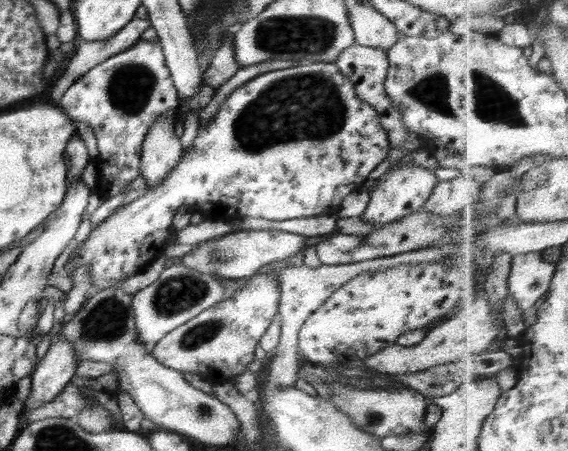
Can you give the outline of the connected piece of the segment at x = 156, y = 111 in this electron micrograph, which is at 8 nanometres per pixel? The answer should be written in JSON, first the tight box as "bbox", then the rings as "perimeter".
{"bbox":[57,39,182,199],"perimeter":[[[140,39],[136,45],[112,55],[110,59],[104,60],[74,80],[74,83],[70,84],[68,90],[62,94],[57,105],[75,123],[83,121],[92,127],[98,145],[98,156],[94,159],[100,181],[98,193],[103,199],[108,199],[124,193],[128,185],[140,176],[140,153],[148,128],[152,128],[152,122],[158,116],[175,117],[176,109],[180,104],[182,101],[177,95],[177,89],[166,67],[162,45],[159,41],[150,43]]]}

